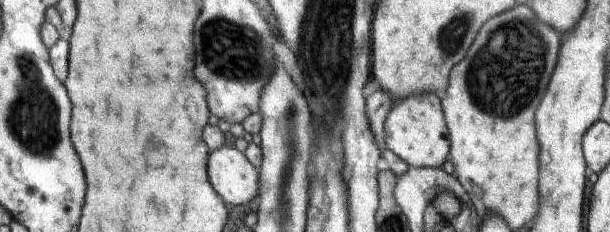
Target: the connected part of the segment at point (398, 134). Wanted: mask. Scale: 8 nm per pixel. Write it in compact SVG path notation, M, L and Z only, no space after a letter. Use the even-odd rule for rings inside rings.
M436 93L411 94L401 100L392 100L393 106L385 118L383 126L385 142L388 149L404 160L409 167L419 168L442 168L445 161L451 155L451 131L448 129L447 119L445 118L443 99Z

